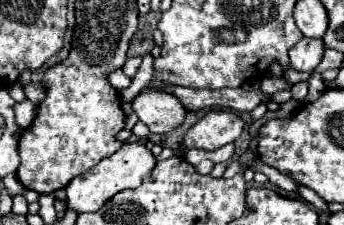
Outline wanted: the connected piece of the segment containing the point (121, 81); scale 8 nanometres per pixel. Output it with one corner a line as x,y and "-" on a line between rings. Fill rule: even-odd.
118,68
118,70
114,70
114,72
110,72
106,78
108,78
108,82
110,82
118,92
122,92
124,88
128,88
128,86
130,86
130,82
132,82
130,78
126,78
126,76
124,76
124,72
122,72
120,68

